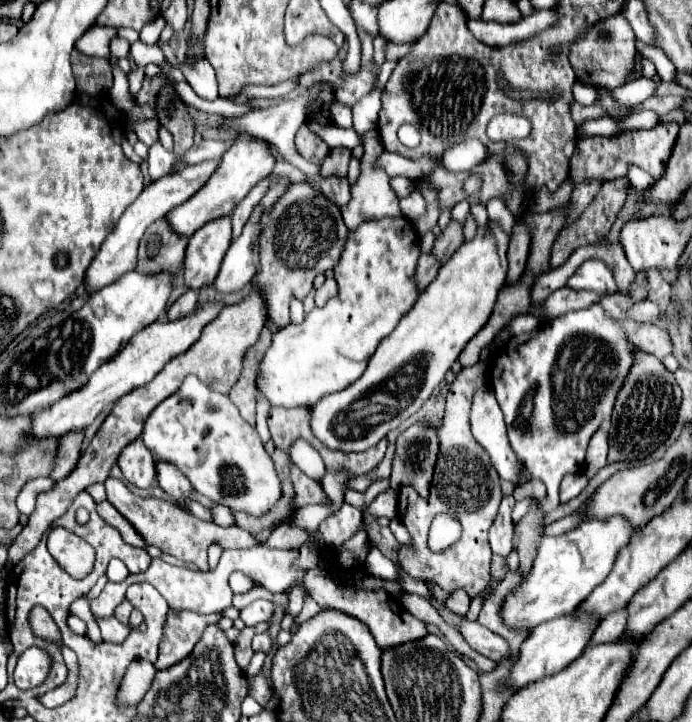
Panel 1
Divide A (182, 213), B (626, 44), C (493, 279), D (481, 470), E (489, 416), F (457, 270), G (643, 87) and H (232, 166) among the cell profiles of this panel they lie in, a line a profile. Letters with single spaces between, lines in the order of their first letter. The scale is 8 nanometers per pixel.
A H
B
C F
D
E
G

